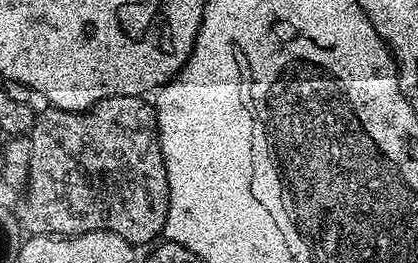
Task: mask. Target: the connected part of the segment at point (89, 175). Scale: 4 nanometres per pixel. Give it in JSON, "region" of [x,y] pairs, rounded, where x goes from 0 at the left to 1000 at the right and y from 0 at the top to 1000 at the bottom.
{"region":[[[254,369],[199,430],[129,407],[105,418],[86,441],[69,510],[79,563],[69,586],[65,738],[41,791],[53,867],[74,894],[127,901],[270,878],[270,894],[289,894],[325,939],[378,920],[404,802],[404,681],[385,589],[368,395],[342,369]]]}

